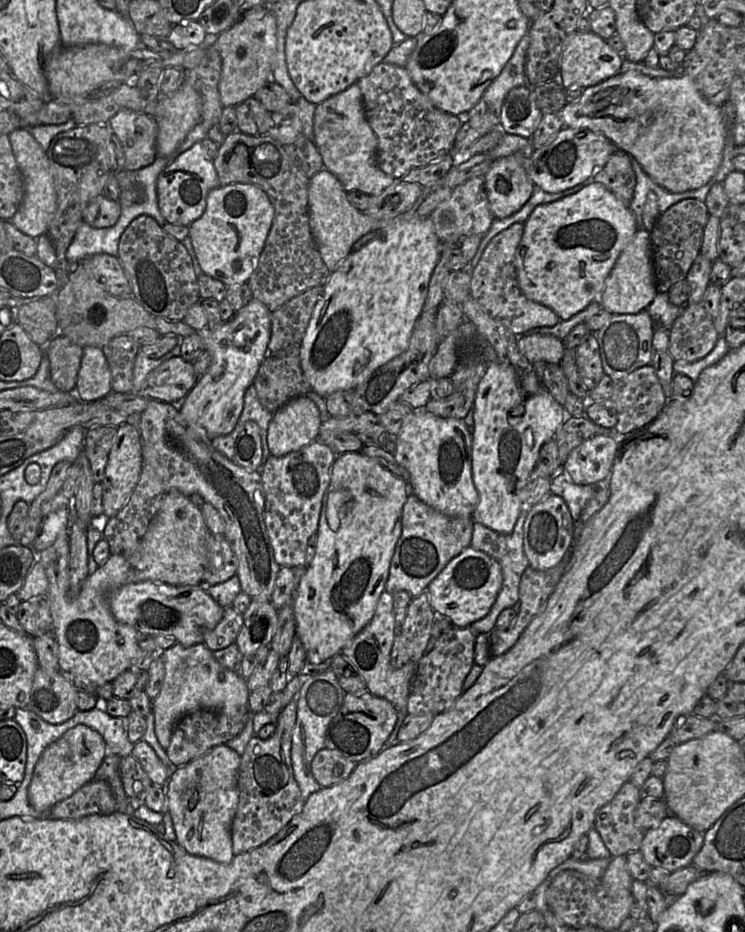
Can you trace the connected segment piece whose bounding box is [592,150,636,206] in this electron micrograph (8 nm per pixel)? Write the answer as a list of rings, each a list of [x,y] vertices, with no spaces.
[[[616,150],[606,164],[593,174],[592,181],[604,185],[619,200],[629,206],[636,184],[630,155],[623,150]]]

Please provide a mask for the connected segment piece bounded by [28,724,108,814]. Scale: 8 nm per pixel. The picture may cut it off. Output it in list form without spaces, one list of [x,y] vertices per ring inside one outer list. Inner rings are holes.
[[[84,725],[66,731],[50,744],[37,761],[28,787],[28,801],[38,814],[48,811],[58,802],[72,796],[79,788],[94,779],[108,754],[108,746],[100,733]]]

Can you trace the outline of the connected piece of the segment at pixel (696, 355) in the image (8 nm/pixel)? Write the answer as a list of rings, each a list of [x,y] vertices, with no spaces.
[[[701,303],[686,304],[669,330],[668,353],[674,361],[695,362],[715,347],[719,335]]]

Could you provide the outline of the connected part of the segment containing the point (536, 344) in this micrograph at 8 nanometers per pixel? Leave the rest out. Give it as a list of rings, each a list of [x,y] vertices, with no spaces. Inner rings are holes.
[[[532,333],[518,338],[519,353],[529,363],[538,361],[558,364],[564,355],[562,340],[550,334]]]

